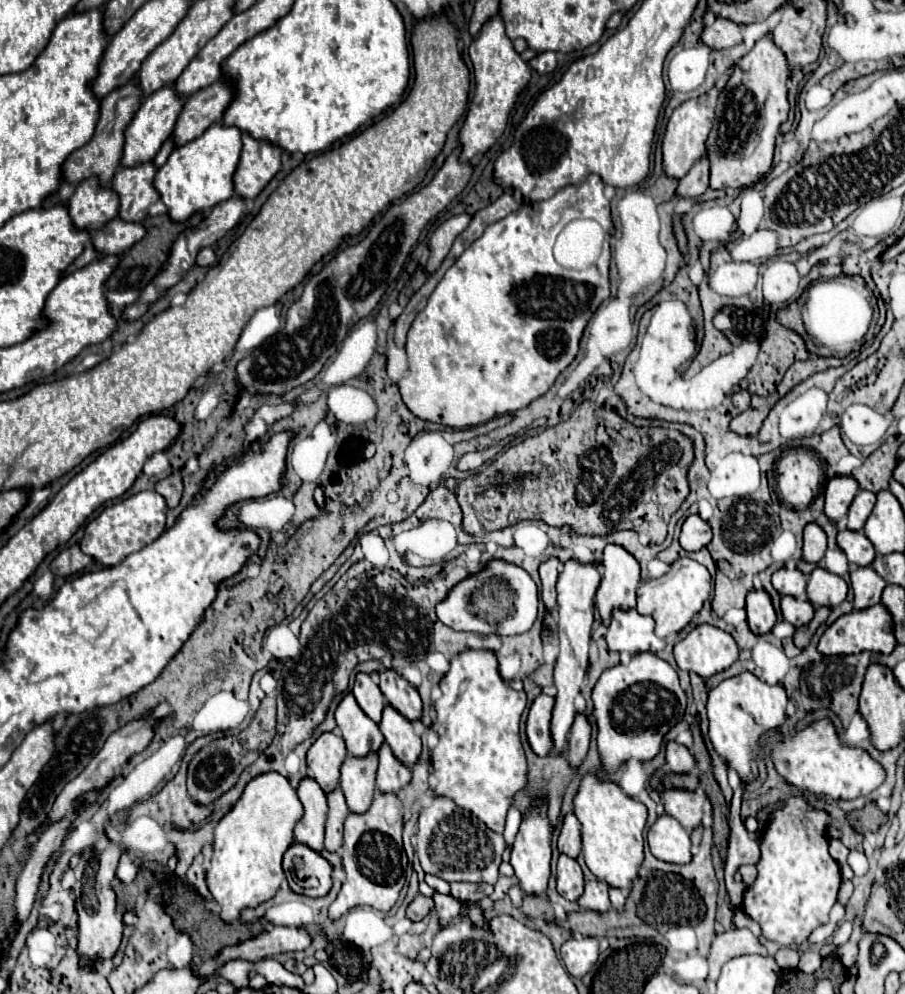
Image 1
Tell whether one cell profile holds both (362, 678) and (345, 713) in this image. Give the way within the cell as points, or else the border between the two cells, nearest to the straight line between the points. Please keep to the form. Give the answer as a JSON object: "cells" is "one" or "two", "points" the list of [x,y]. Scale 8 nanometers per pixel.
{"cells":"two","points":[[350,690],[352,694],[355,696],[355,699],[357,700],[359,707],[363,709],[363,711],[373,721],[375,721],[375,723],[379,724]]}

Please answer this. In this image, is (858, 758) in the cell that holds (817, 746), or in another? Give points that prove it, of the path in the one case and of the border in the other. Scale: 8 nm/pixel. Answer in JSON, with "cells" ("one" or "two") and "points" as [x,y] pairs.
{"cells":"one","points":[[818,745]]}

